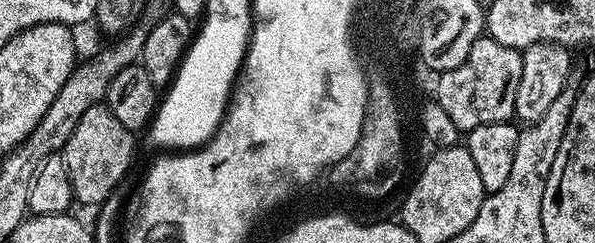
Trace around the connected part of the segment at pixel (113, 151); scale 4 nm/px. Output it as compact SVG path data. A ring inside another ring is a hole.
M103 104L89 107L81 120L77 120L61 151L76 203L84 202L95 208L120 189L119 181L126 176L135 158L135 138L136 135L127 130L125 124L121 124L121 120L117 120L117 116L113 116L113 112Z

